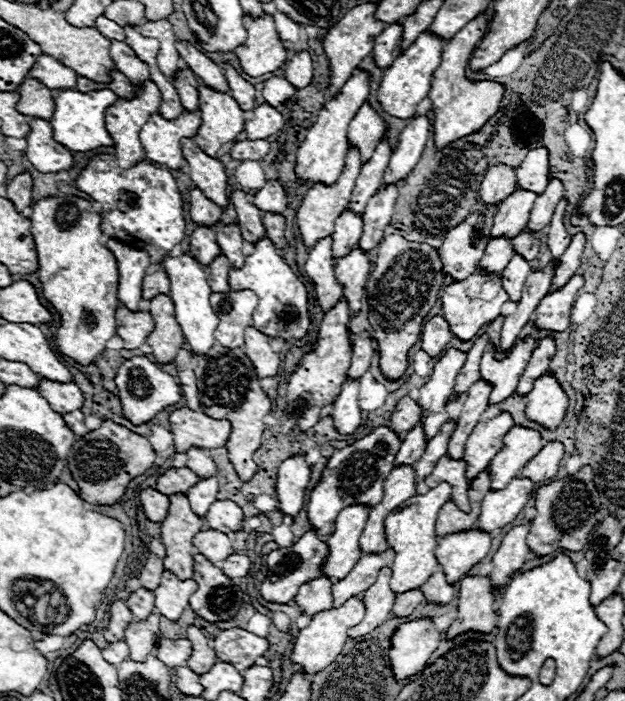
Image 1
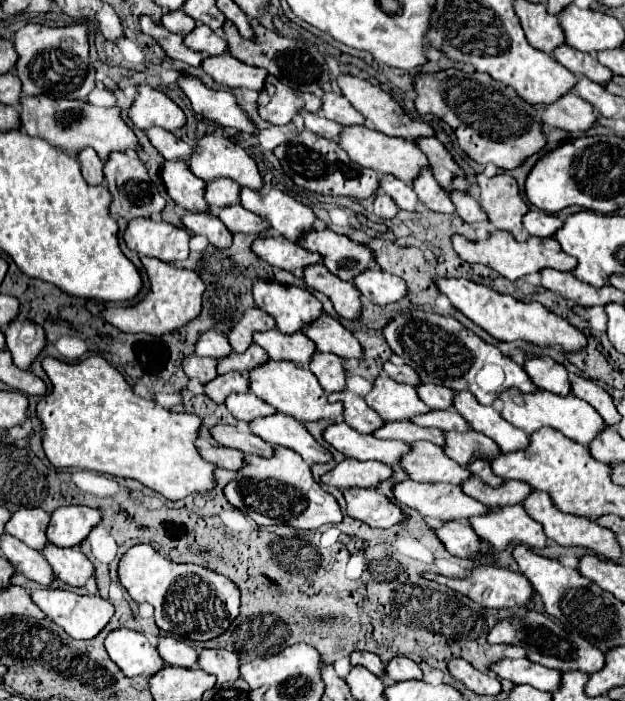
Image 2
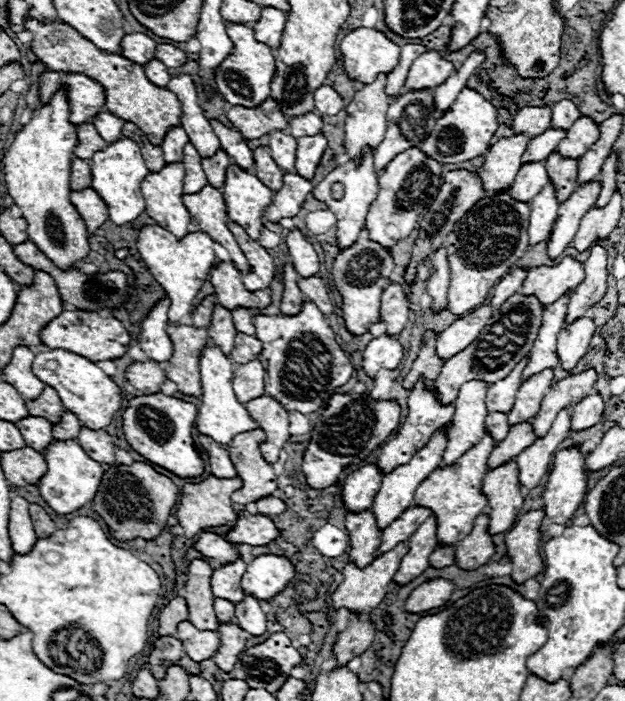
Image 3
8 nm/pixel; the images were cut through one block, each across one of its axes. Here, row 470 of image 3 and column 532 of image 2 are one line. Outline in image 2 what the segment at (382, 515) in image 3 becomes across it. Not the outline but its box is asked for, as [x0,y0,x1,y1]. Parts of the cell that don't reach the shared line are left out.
[498,388,604,444]

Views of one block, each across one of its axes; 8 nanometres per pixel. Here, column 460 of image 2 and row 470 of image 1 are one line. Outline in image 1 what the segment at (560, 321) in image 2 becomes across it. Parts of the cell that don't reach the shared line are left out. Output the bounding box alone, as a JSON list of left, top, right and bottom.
[276,454,312,516]

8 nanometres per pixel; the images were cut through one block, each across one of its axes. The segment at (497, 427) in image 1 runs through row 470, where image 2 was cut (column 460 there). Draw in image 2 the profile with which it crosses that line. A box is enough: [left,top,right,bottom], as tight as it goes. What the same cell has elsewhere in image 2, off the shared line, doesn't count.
[400,440,472,484]

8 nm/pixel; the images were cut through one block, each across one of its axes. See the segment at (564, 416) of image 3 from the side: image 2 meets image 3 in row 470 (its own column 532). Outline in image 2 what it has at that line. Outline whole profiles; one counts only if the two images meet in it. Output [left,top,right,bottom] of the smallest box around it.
[470,504,548,550]

